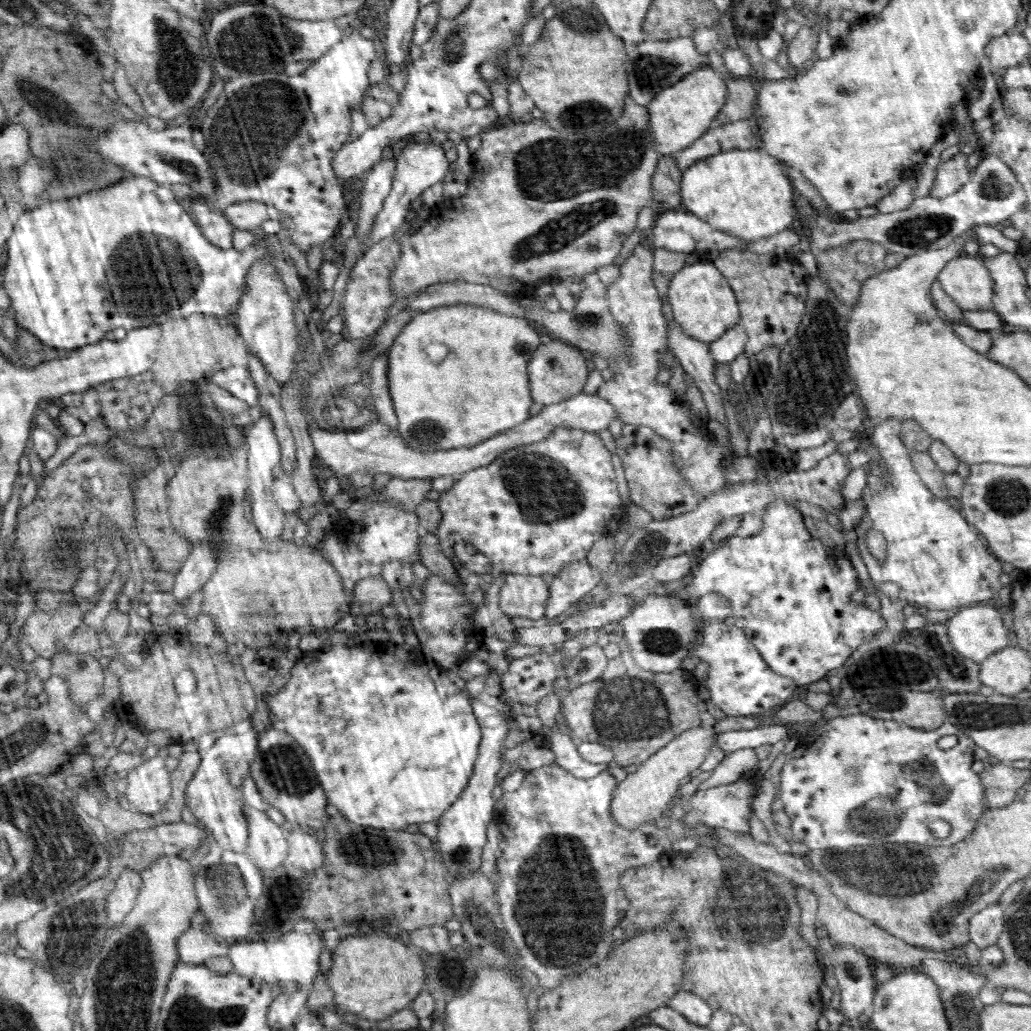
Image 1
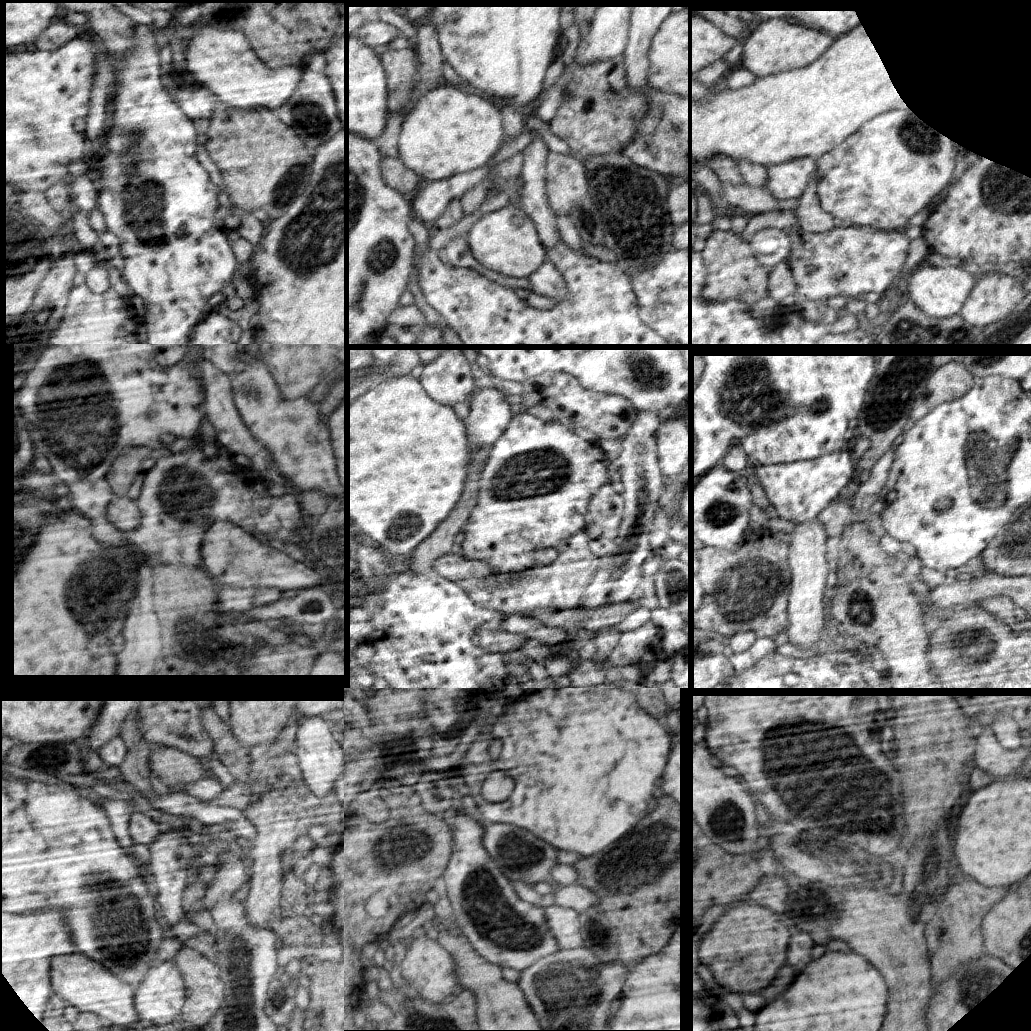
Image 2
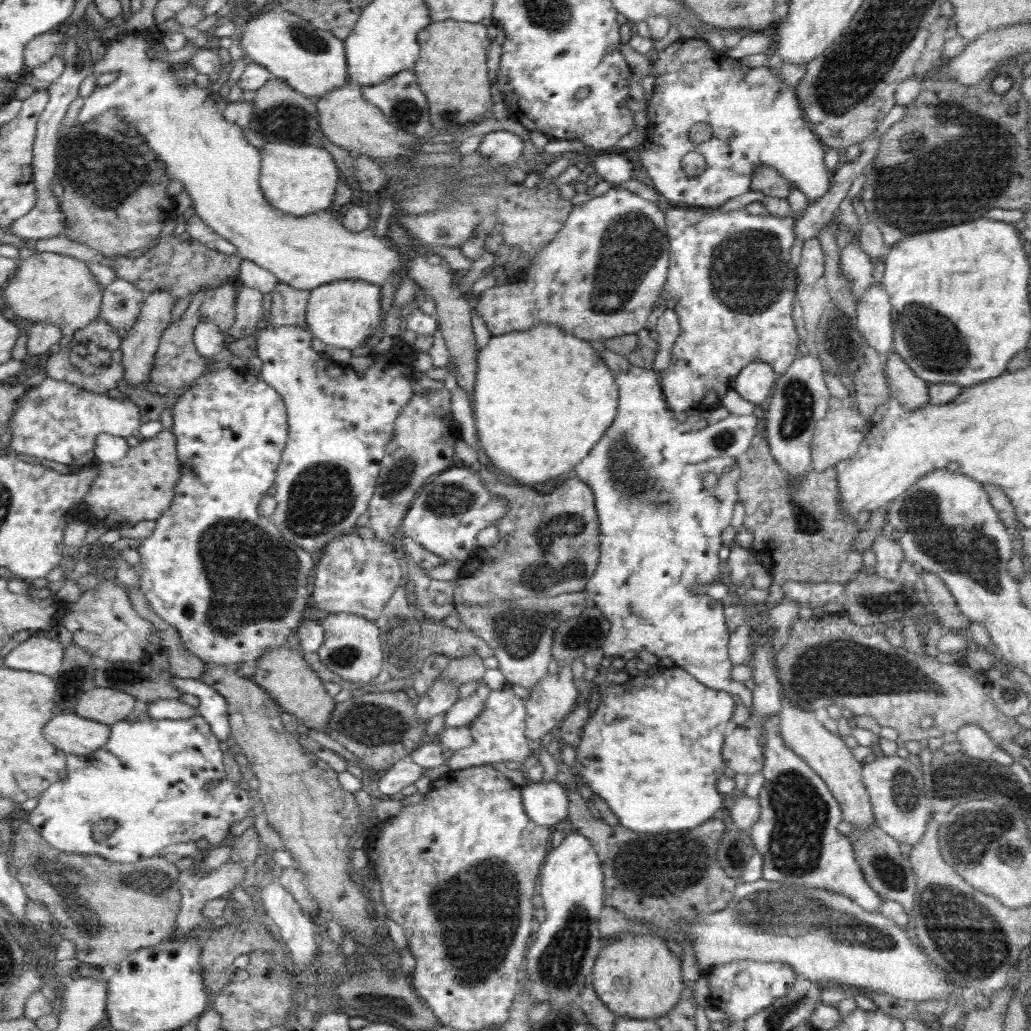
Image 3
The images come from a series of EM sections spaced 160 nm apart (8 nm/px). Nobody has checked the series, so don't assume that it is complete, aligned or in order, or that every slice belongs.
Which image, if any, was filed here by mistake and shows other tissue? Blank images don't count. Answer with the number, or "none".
none

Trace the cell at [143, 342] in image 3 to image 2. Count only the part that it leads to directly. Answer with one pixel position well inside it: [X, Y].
[751, 199]

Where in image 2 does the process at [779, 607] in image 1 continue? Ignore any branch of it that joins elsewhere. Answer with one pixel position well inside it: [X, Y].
[782, 398]

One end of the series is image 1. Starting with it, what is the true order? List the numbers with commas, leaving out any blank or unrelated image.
1, 2, 3

